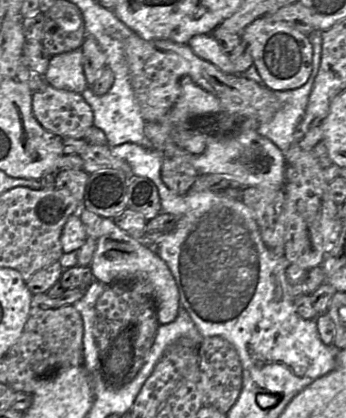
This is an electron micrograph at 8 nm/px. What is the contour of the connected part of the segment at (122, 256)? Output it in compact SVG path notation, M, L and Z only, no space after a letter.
M102 218L101 235L96 241L96 249L89 268L94 280L107 286L116 282L148 281L152 286L158 322L167 324L177 317L180 308L179 291L167 264L142 240L135 239L121 230L113 219Z

